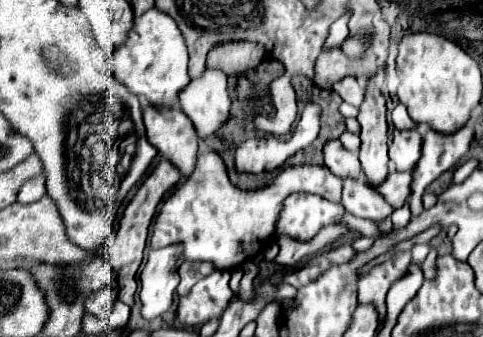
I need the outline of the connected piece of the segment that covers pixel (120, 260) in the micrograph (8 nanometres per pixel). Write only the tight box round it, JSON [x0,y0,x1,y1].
[100,159,182,305]

